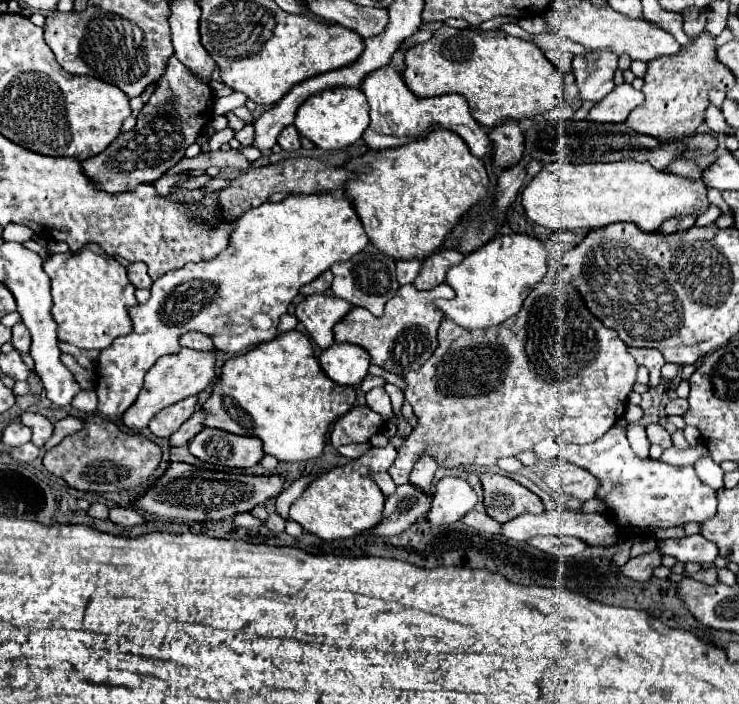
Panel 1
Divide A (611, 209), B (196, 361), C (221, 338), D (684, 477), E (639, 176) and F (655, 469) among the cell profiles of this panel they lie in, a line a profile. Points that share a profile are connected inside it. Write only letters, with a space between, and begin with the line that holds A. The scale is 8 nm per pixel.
A E
B
C
D F

